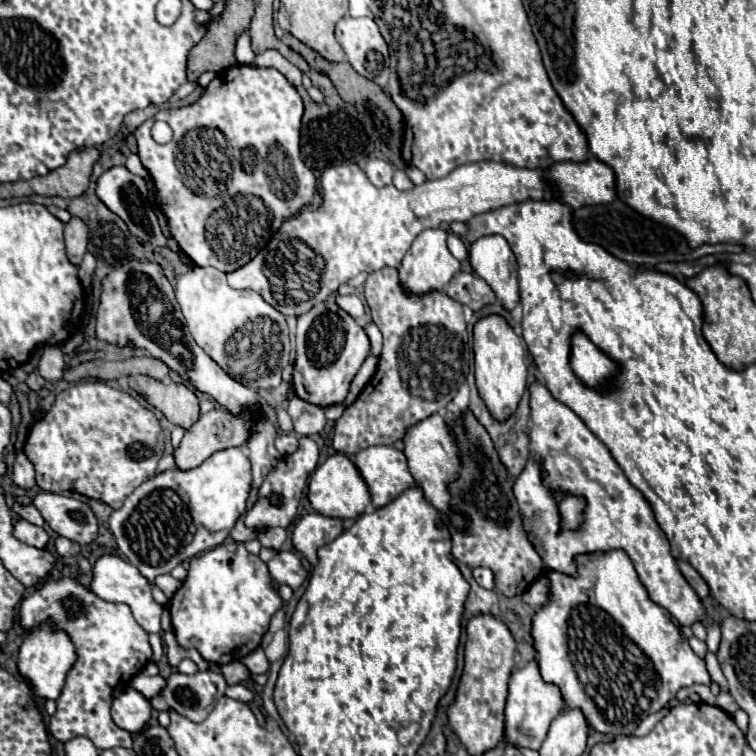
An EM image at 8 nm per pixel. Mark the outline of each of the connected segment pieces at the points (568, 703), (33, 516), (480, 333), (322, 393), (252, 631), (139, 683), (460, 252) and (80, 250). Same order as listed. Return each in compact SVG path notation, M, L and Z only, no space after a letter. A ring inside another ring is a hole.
M623 550L579 554L575 556L575 566L577 576L567 576L555 570L547 572L549 598L531 618L531 638L537 652L539 672L545 682L559 686L565 708L579 708L589 728L595 732L623 736L635 732L643 718L643 710L645 716L655 714L675 698L679 688L693 684L709 686L711 676L705 662L691 650L669 612L649 598L631 558Z
M15 504L15 506L13 506L13 510L15 510L15 512L19 512L19 516L21 516L23 520L31 522L31 524L37 524L37 526L43 526L43 524L45 524L45 520L43 520L41 512L39 512L33 504L27 504L27 506L23 506L23 504Z
M489 314L473 326L473 352L475 352L475 380L481 398L497 420L505 420L505 410L515 410L527 386L527 364L523 338L513 332L507 320L499 314Z
M333 298L315 304L297 318L297 358L293 370L295 394L317 406L333 406L345 400L349 384L369 356L369 336L341 310Z
M227 542L191 558L189 574L183 586L171 598L171 620L177 642L183 648L195 648L205 660L223 666L233 660L241 660L259 646L263 634L269 628L271 616L283 604L285 602L281 596L275 592L275 582L267 570L267 564L259 556L247 552L241 542Z
M139 672L137 676L131 678L131 688L141 692L145 698L153 698L155 694L159 694L159 690L163 686L165 686L165 678L161 678L161 676L147 676L147 674Z
M449 234L449 240L447 240L447 244L449 244L449 250L451 250L451 254L457 258L457 260L465 260L467 258L467 246L465 246L465 242L457 236L457 234Z
M73 216L65 224L65 244L67 244L67 256L73 264L79 264L83 260L83 254L87 250L89 240L89 228L83 220Z

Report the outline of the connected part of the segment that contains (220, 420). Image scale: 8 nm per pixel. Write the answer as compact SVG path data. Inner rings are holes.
M215 408L207 414L203 414L183 436L179 448L175 448L173 458L175 458L175 466L179 470L191 470L197 468L201 462L205 462L211 454L215 454L217 450L225 450L231 446L243 446L247 442L247 438L251 436L251 414L239 414L233 416L223 408Z

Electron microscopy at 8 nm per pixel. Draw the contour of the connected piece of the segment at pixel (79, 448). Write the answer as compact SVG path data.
M77 382L57 394L49 412L33 424L23 446L25 456L37 472L37 486L45 492L77 492L87 498L103 500L111 508L121 508L123 500L151 474L163 456L163 440L159 440L161 426L153 412L143 408L127 392L109 388L105 382Z

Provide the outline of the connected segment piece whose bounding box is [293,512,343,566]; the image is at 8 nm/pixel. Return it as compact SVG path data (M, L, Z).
M319 512L305 514L295 530L293 530L293 546L315 566L317 564L317 550L327 542L335 540L343 532L343 520L329 518Z

